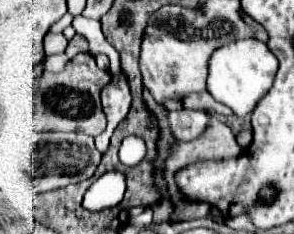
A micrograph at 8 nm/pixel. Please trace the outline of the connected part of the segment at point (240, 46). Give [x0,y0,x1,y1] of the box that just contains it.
[206,38,278,116]

